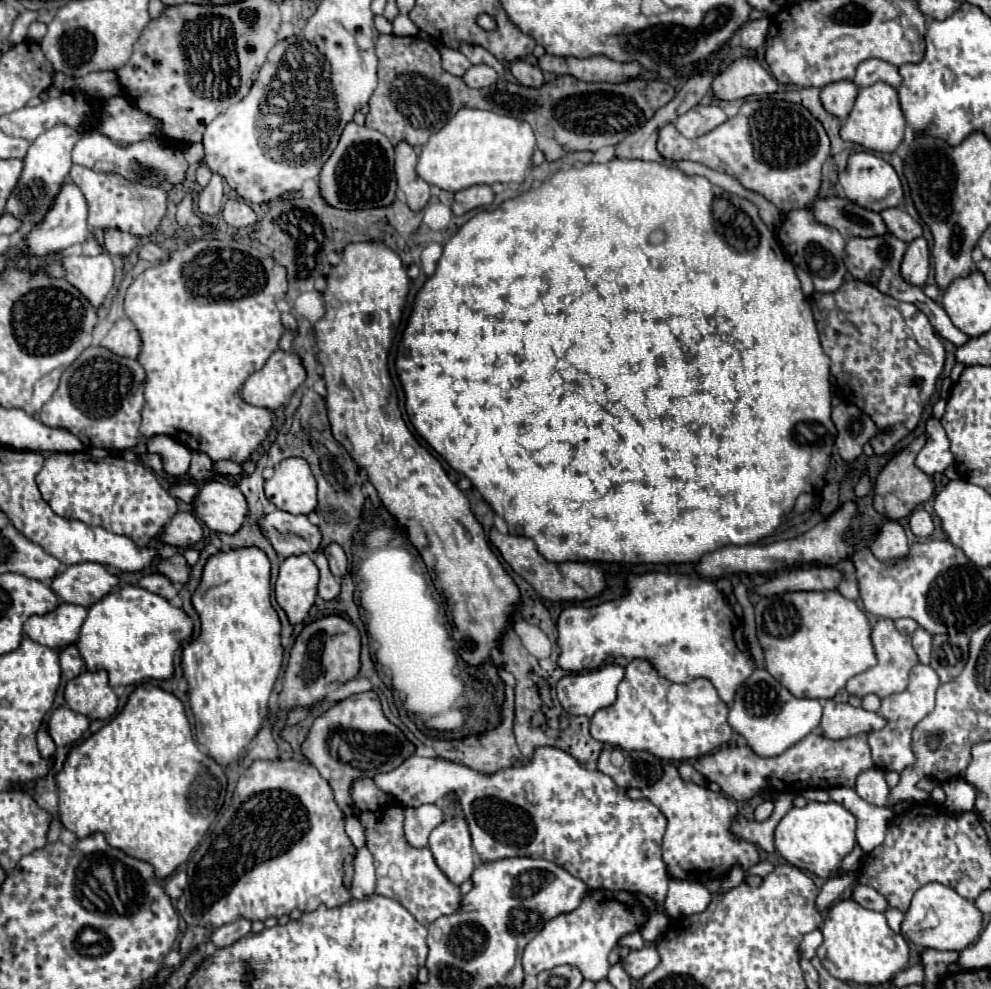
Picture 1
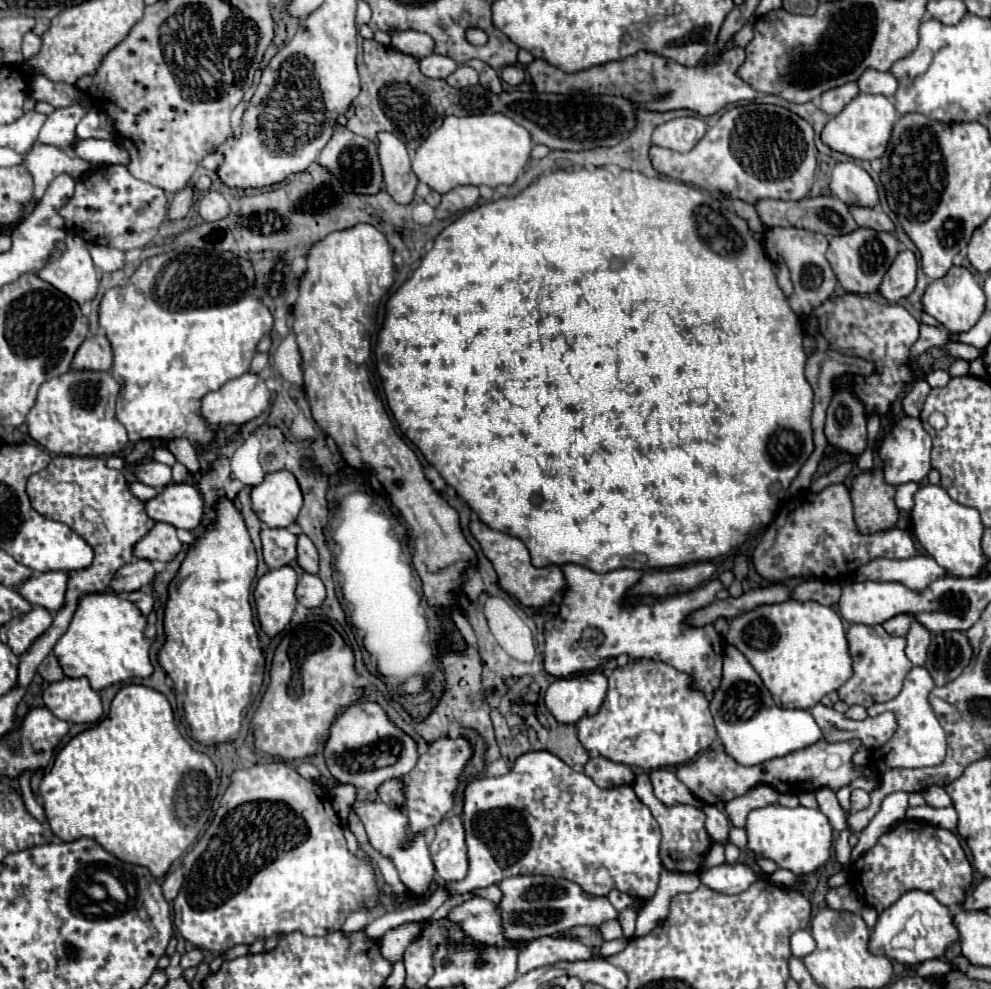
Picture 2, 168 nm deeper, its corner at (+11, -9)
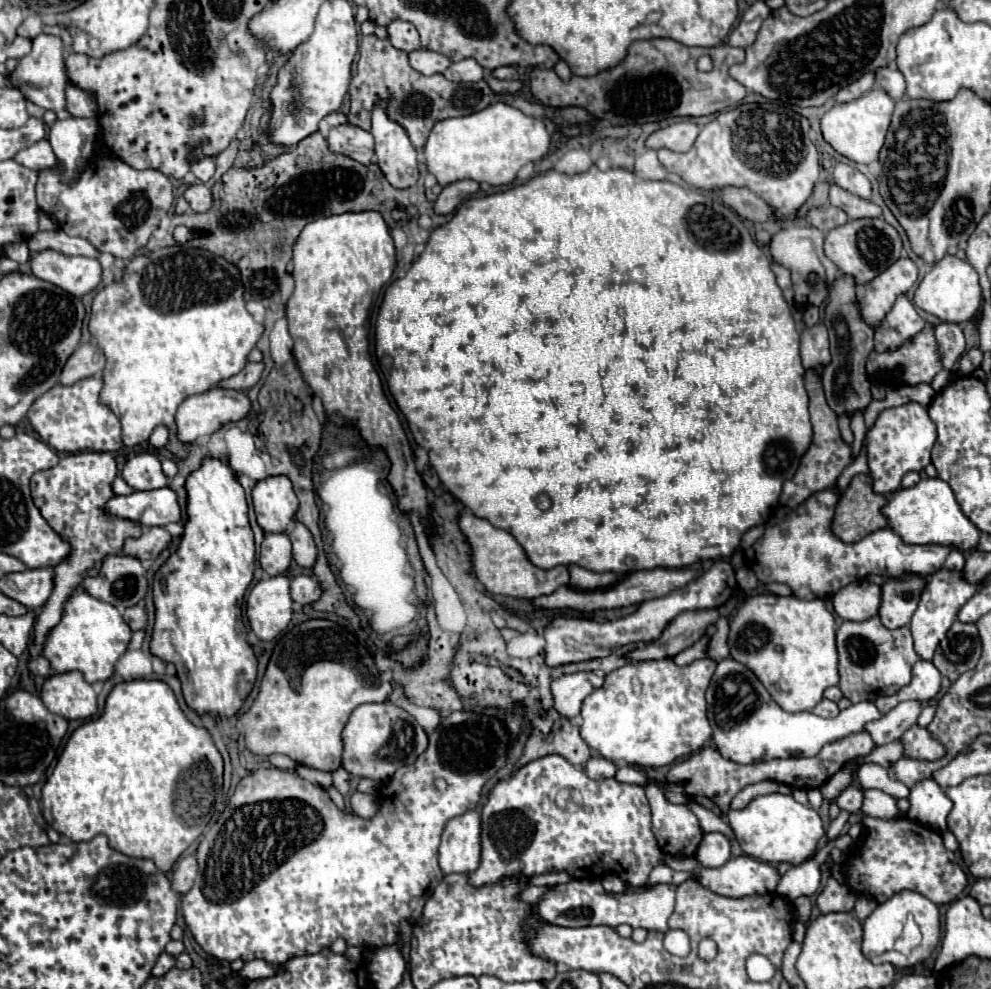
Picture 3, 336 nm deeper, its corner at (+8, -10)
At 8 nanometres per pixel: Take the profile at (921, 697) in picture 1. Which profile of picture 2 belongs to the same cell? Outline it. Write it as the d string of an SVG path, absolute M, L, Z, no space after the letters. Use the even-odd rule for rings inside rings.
M913 667L907 677L905 677L905 683L903 683L903 689L901 693L887 701L887 703L879 703L879 705L873 705L867 709L869 717L875 717L875 715L881 715L885 711L891 711L895 713L895 719L897 719L897 731L895 735L879 749L873 749L869 753L869 767L881 777L883 773L887 773L889 769L917 769L917 767L933 767L933 765L939 765L945 757L945 733L927 701L927 695L929 691L933 689L933 679L929 677L929 671L925 667Z

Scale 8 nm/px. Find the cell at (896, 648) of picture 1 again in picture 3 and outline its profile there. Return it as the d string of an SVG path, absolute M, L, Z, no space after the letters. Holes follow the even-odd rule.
M878 616L864 622L842 622L836 630L838 648L838 676L840 690L850 702L876 700L880 696L896 694L910 682L912 666L920 658L912 646L912 634L908 626L888 630Z

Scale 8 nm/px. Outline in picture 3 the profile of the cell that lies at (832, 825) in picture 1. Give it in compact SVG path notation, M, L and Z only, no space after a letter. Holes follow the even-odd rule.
M766 794L756 796L742 810L730 810L730 828L740 844L740 848L758 860L764 862L790 862L802 864L814 850L818 840L824 836L822 820L814 808L798 804L792 794Z

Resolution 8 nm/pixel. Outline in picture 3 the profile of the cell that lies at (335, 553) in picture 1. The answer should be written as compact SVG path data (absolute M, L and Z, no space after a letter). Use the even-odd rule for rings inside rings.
M294 522L294 530L288 536L292 540L294 560L304 568L312 568L316 562L316 544L310 530L304 524Z

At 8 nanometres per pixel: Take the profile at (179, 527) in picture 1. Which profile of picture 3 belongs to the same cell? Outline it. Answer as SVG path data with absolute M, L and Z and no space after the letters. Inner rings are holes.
M160 526L144 528L138 538L128 538L124 542L122 552L126 556L134 556L138 560L154 560L170 544L170 538L172 536Z

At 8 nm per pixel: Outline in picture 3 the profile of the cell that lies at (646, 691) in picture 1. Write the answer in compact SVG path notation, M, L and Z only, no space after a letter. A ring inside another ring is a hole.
M710 658L694 660L688 666L676 666L672 660L630 662L604 680L604 686L594 690L582 704L582 728L580 734L586 744L598 750L606 760L626 762L638 766L666 766L680 756L694 754L712 736L712 728L706 718L704 692L716 670L716 662Z

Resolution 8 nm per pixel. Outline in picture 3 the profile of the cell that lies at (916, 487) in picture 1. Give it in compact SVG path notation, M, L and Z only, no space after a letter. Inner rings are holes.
M868 474L854 476L836 504L836 514L832 520L834 536L850 544L884 528L888 520L882 516L880 508L886 502L886 496L874 494L872 478Z

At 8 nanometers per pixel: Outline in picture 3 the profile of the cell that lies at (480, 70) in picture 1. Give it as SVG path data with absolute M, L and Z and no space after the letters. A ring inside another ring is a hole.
M464 58L460 62L452 62L444 76L452 82L478 82L484 78L484 68L474 58Z

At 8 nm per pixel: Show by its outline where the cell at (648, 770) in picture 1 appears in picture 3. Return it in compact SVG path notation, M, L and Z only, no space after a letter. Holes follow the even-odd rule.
M590 758L584 766L586 774L592 778L592 780L602 780L602 778L614 778L616 774L616 766L606 760L606 758Z

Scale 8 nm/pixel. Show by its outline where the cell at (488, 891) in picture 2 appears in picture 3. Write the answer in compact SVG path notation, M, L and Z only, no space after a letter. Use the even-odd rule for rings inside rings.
M528 886L528 888L524 888L522 890L522 900L526 900L526 902L536 902L536 900L540 900L548 890L552 890L552 888L546 888L546 886Z

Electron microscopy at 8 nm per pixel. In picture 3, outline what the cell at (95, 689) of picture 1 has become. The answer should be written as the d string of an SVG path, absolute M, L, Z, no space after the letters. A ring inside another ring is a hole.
M78 670L48 676L40 690L40 698L52 714L64 716L66 720L90 718L98 710L96 692Z

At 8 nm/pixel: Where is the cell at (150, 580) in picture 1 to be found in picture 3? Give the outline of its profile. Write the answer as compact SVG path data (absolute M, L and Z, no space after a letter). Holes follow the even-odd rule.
M132 606L122 614L124 622L132 628L132 632L142 630L146 626L146 610L142 606Z

